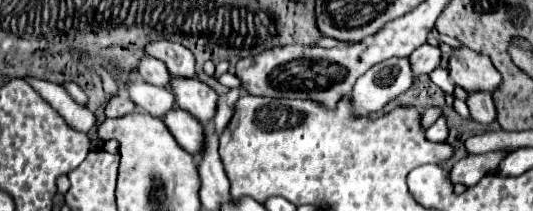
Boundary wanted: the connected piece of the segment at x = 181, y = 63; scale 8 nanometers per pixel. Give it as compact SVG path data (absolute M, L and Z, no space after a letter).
M169 39L149 41L145 45L145 53L163 61L171 75L195 77L195 57L181 43L175 43L175 41L169 41Z

